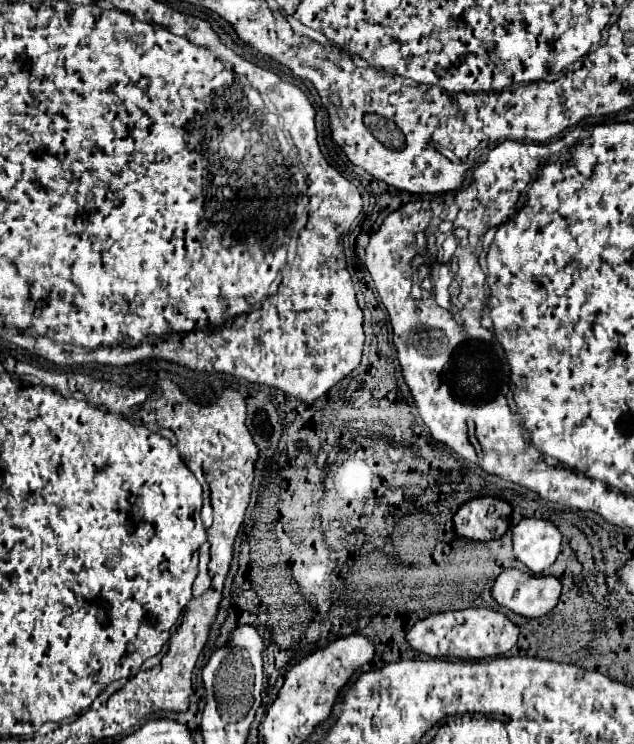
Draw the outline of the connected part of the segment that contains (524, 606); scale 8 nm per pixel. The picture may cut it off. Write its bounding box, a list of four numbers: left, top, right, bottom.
[492,570,562,618]

